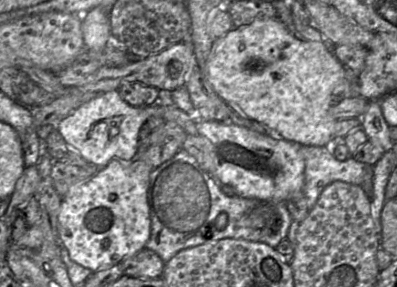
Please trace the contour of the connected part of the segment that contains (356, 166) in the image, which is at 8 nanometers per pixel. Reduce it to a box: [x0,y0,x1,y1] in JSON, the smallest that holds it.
[302,146,373,212]

